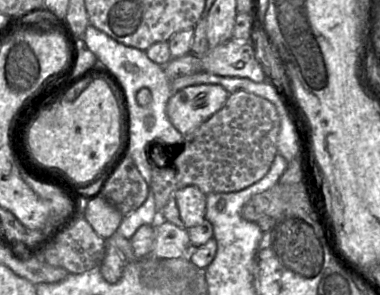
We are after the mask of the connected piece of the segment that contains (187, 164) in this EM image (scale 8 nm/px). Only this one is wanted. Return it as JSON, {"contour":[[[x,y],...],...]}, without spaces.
{"contour":[[[245,91],[230,94],[224,106],[192,133],[185,135],[182,151],[173,158],[162,159],[153,164],[152,188],[155,207],[162,219],[162,210],[171,195],[186,186],[196,186],[204,194],[231,193],[243,190],[261,180],[269,171],[277,155],[280,117],[276,107],[267,99]]]}

